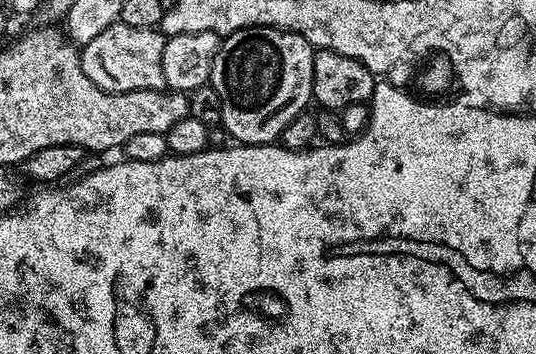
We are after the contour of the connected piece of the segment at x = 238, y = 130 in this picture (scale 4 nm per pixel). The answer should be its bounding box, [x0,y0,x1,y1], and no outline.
[210,26,314,146]

